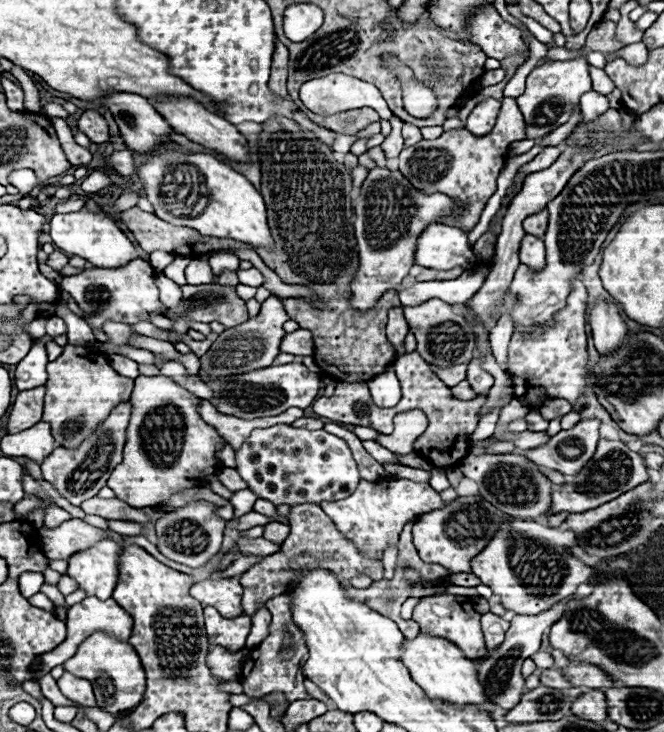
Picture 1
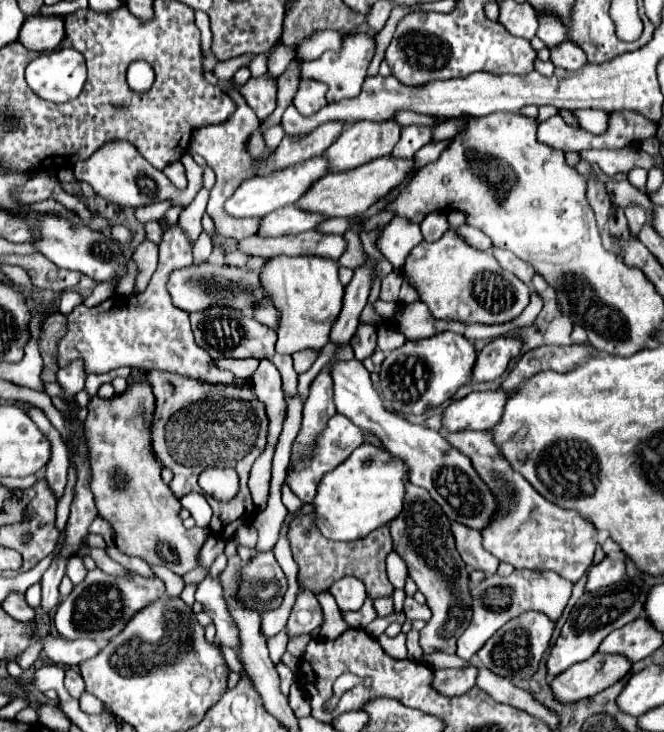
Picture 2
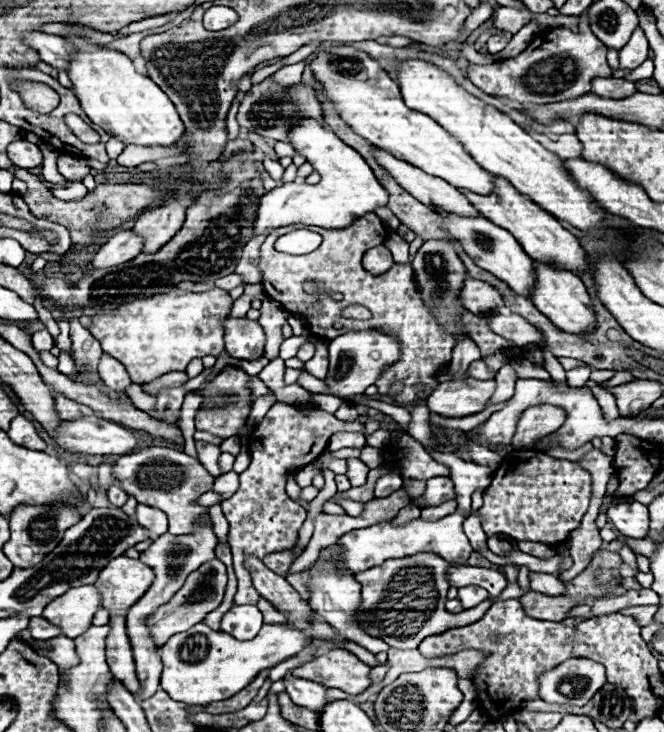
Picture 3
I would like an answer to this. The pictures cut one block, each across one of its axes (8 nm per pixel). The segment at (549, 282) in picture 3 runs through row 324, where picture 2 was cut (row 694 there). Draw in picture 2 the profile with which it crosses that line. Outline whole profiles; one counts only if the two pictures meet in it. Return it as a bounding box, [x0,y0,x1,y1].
[550,652,632,702]

